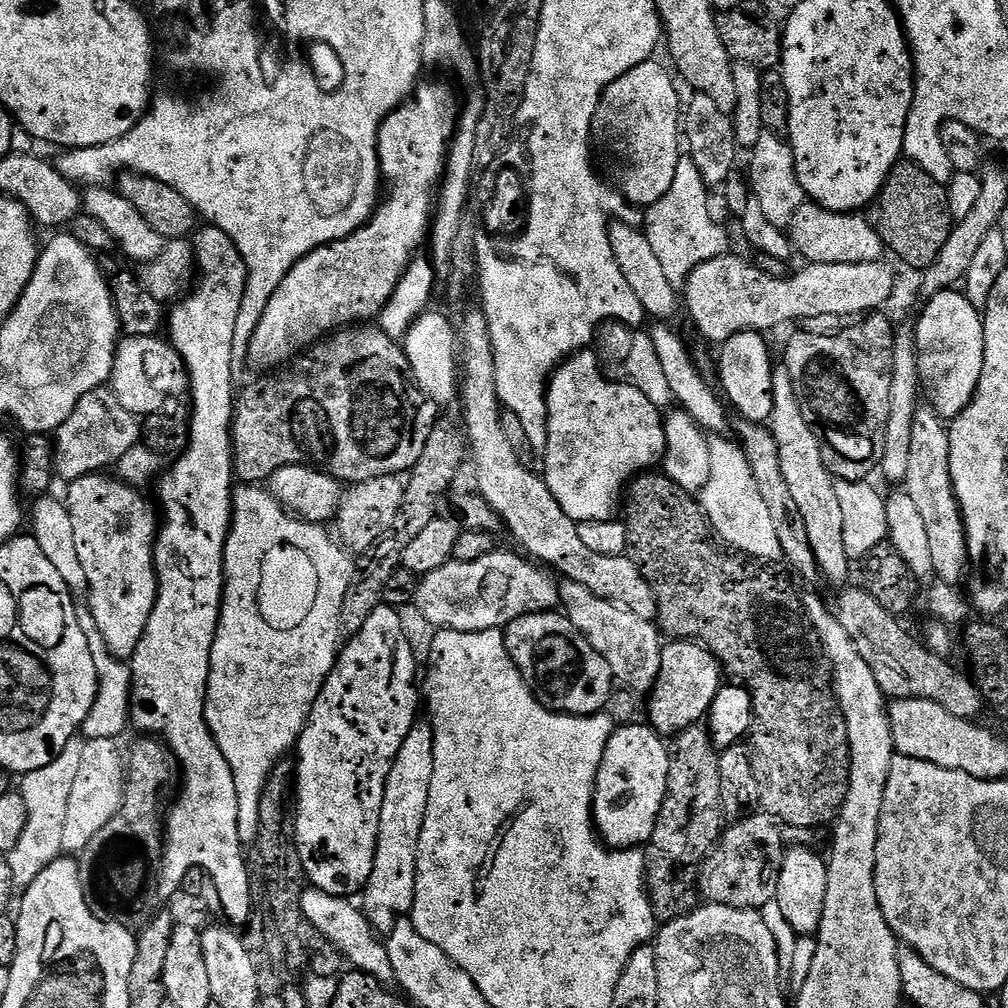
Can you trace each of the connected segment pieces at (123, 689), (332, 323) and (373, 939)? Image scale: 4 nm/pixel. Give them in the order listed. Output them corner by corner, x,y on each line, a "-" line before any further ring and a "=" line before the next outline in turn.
77,603
76,613
82,626
82,634
86,634
86,643
90,645
90,654
96,667
96,697
90,714
84,720
83,735
88,740
106,738
116,740
127,728
130,728
130,709
132,706
132,669
110,654
102,634
98,630
98,622
94,622
94,614
87,603
=
417,83
412,95
400,107
394,109
385,118
380,127
380,133
378,134
378,158
380,159
380,175
383,183
386,185
387,192
383,199
381,199
376,211
373,212
371,220
367,224
363,224
352,236
343,236
342,239
336,240
333,244
324,244
321,248
315,248
311,254
301,258
288,271
286,278
282,278
278,290
274,290
274,298
270,298
270,302
262,314
262,322
258,322
258,330
254,330
254,338
250,338
247,358
249,365
253,364
256,368
264,368
260,370
279,369
281,366
287,365
293,358
299,357
309,346
325,339
329,334
337,330
343,330
349,326
360,326
365,322
375,321
380,313
384,311
384,307
388,305
388,299
394,294
398,282
405,279
406,273
404,271
408,268
408,259
415,254
416,248
422,247
423,244
425,247
426,241
430,236
434,197
437,195
440,187
440,182
444,174
444,162
448,159
448,146
452,143
452,137
454,135
454,112
452,116
452,92
446,85
424,83
=
309,887
302,894
302,910
304,919
312,924
342,955
343,959
357,972
364,972
368,976
379,980
381,984
388,986
396,979
394,970
390,966
390,958
385,941
374,931
368,923
368,917
359,907
352,905
351,899
326,894
317,888

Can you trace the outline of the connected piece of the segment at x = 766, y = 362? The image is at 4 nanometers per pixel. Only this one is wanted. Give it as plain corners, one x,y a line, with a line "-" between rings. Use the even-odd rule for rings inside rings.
739,332
719,345
720,382
728,394
727,401
736,406
743,419
753,422
771,421
774,410
774,363
772,352
759,332

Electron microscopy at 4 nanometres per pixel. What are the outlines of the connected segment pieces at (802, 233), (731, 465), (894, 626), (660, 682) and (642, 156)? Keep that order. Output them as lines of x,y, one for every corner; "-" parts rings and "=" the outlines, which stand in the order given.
805,202
798,206
786,231
795,255
808,264
861,264
883,261
886,256
884,239
863,215
854,212
831,212
820,204
=
709,443
710,478
699,493
700,507
708,517
713,533
729,549
757,562
776,562
772,561
776,559
779,561
782,556
781,544
778,542
774,521
770,518
770,510
758,491
758,482
754,482
754,474
750,470
750,462
744,449
739,443
731,443
=
866,590
859,591
842,593
837,598
836,604
834,603
834,611
838,622
842,622
846,634
850,634
854,646
858,646
858,654
862,654
862,658
866,658
866,666
870,666
870,670
874,670
874,678
878,678
878,686
883,690
885,697
892,700
929,700
930,702
938,702
938,706
950,710
955,716
979,717
979,712
985,711
986,705
984,699
980,696
980,691
972,683
971,675
964,673
963,676
951,664
951,659
930,651
927,643
920,641
919,644
896,621
899,619
893,613
884,609
882,602
878,602
878,598
874,598
=
672,640
664,644
662,650
662,662
658,670
658,678
653,682
650,695
646,700
646,720
651,727
655,728
665,738
675,737
681,732
686,732
697,727
696,723
707,717
710,706
722,687
722,669
719,660
713,652
699,642
691,640
=
648,59
629,73
622,74
602,94
600,104
592,119
592,134
595,143
605,148
616,163
616,180
620,183
620,192
632,204
650,206
658,202
670,190
674,182
674,170
682,159
682,100
680,92
672,81
673,73

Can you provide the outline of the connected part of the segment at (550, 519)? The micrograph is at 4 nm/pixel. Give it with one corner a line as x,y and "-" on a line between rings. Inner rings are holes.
468,306
465,310
465,318
458,327
458,360
462,365
462,385
458,392
462,404
464,400
464,424
468,427
466,438
470,443
470,456
472,460
476,459
476,484
480,487
477,489
484,501
496,511
503,527
512,531
535,561
555,570
565,579
586,586
590,594
606,598
638,614
638,618
655,621
656,595
639,566
627,554
611,556
589,550
582,543
576,521
570,519
562,506
558,506
554,494
550,494
548,483
518,462
518,454
514,454
510,447
506,430
502,430
494,342
490,338
490,326
483,307

